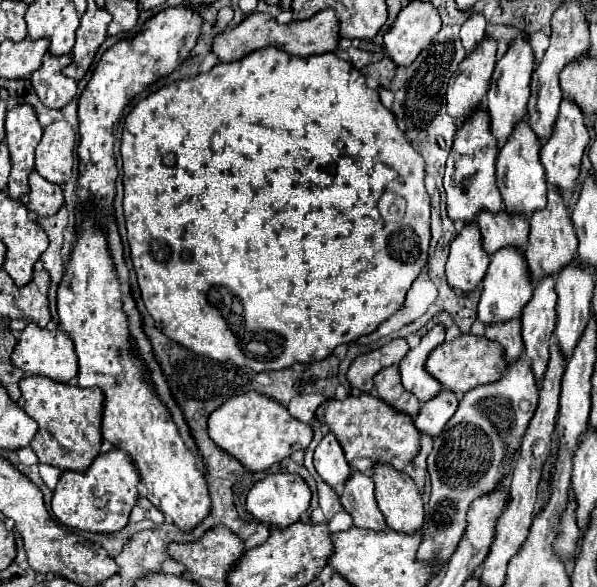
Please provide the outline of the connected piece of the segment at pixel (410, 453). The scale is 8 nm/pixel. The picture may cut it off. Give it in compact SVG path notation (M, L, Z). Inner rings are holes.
M349 394L343 402L335 398L325 400L315 414L321 424L327 424L331 428L351 468L357 468L361 472L371 468L379 460L391 464L397 470L403 470L405 464L409 464L419 450L421 434L415 430L413 420L393 410L373 394Z

